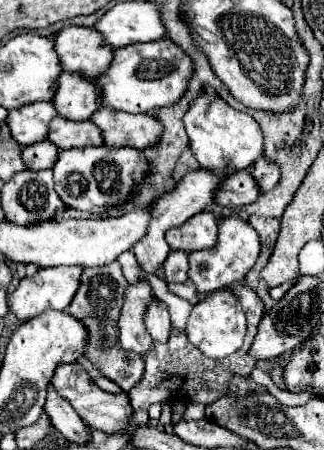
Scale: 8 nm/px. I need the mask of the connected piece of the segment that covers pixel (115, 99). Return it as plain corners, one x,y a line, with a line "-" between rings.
158,40
148,44
130,44
116,50
108,70
102,72
94,84
100,88
100,100
104,106
130,114
146,114
176,104
184,94
190,76
190,58
174,42

